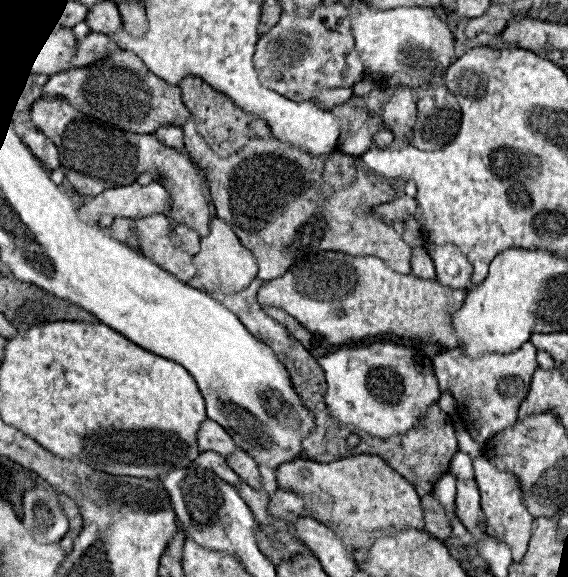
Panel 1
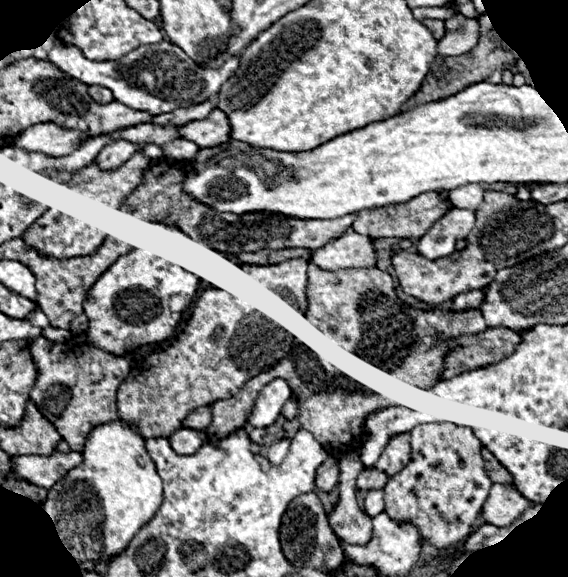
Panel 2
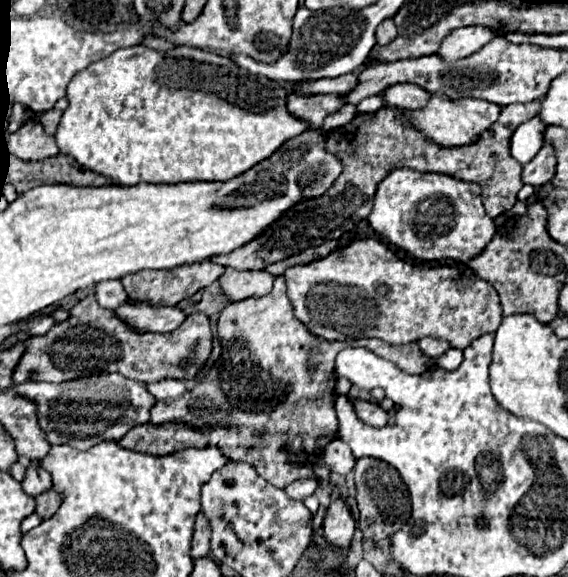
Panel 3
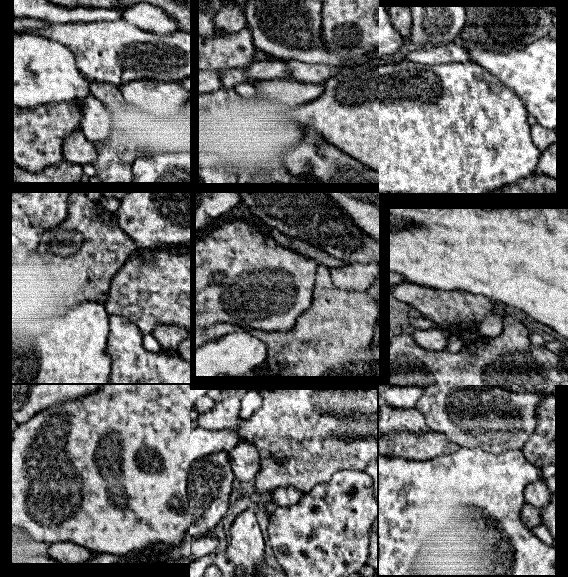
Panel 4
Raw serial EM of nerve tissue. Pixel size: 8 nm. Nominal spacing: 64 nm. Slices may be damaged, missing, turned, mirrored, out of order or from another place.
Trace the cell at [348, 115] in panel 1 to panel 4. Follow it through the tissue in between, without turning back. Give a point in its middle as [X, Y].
[286, 496]

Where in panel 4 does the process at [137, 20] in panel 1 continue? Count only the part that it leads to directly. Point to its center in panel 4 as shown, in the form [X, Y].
[531, 516]

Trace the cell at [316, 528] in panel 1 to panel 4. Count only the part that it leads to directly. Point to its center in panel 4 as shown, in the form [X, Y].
[147, 16]

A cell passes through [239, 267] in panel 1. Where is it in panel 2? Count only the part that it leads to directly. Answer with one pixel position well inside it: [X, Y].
[349, 250]

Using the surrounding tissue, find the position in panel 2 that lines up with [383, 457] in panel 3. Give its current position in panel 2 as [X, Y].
[288, 500]

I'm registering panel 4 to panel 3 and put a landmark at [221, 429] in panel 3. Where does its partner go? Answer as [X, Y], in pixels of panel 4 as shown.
[365, 435]

